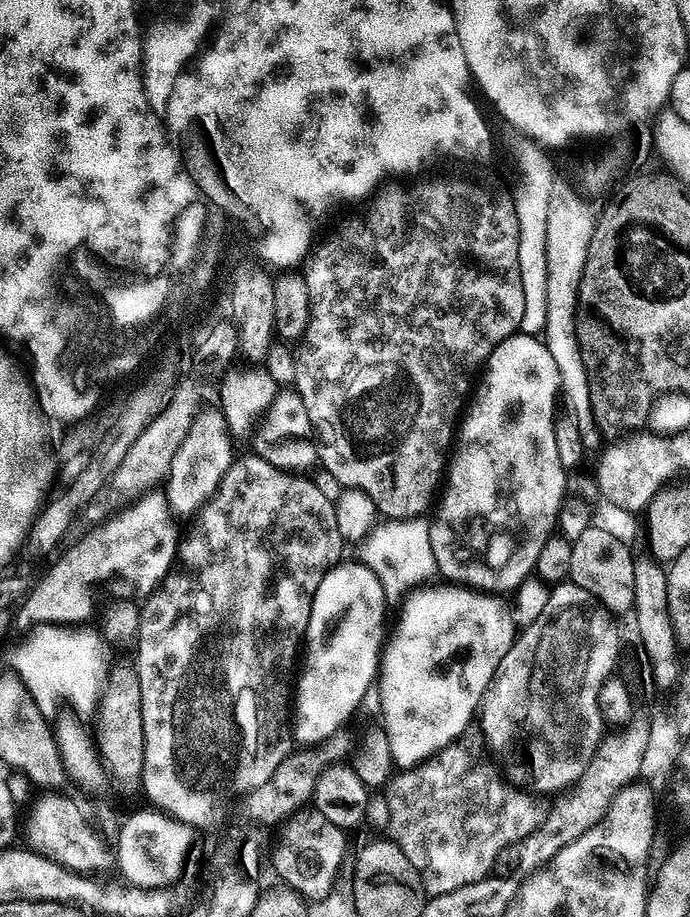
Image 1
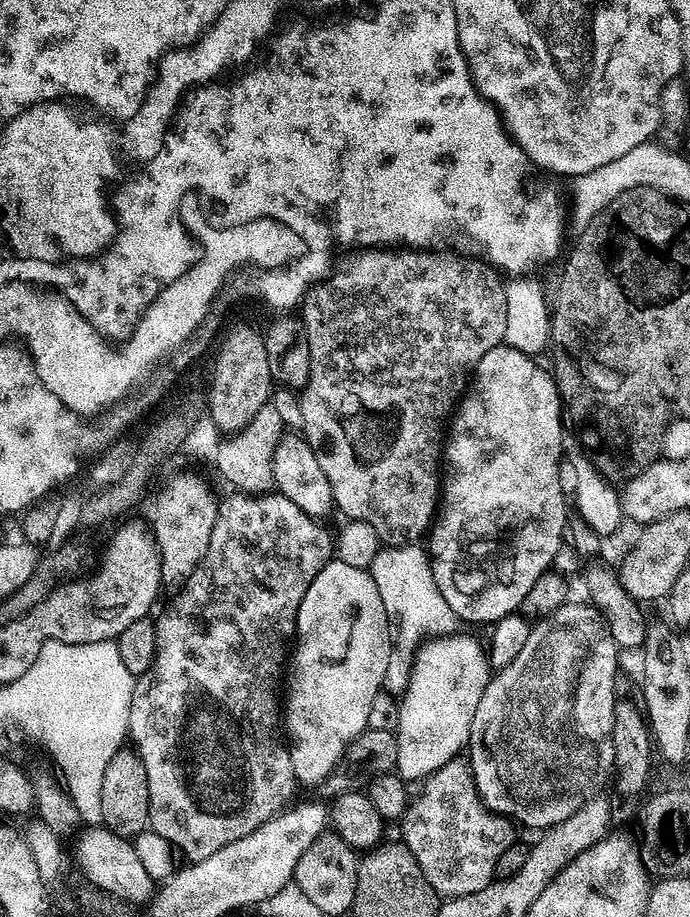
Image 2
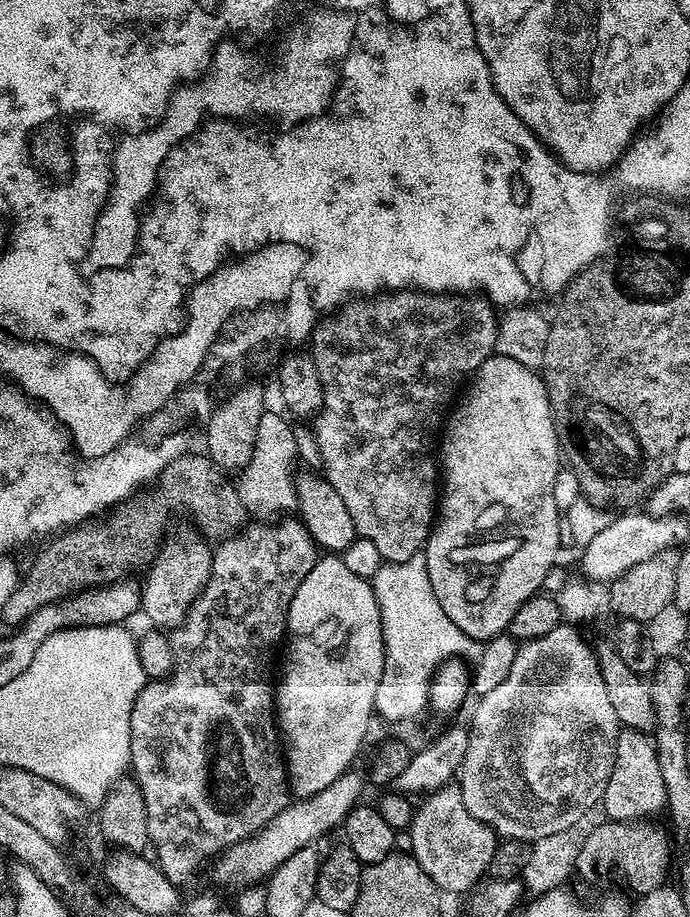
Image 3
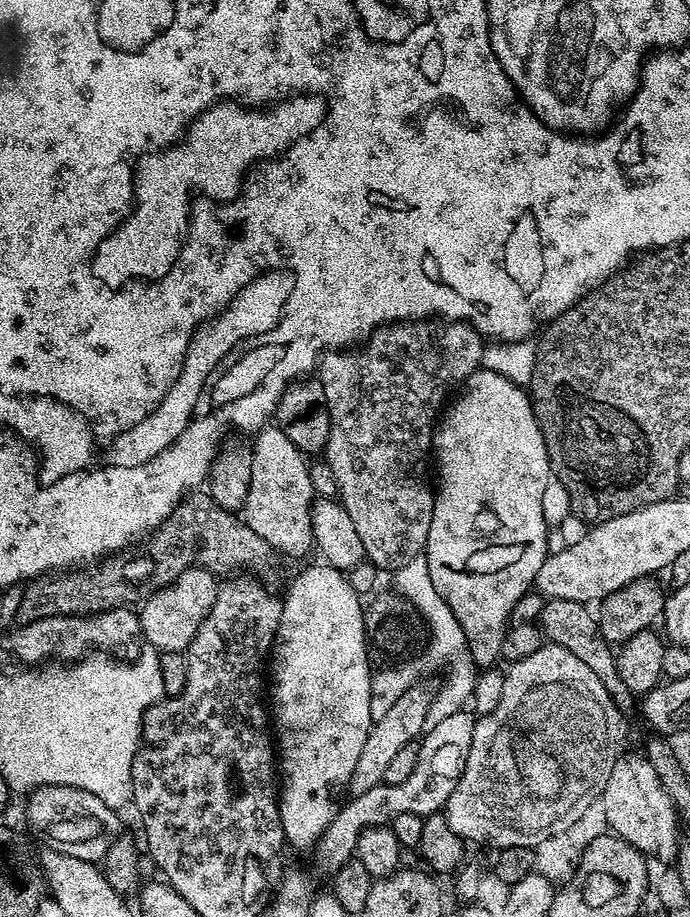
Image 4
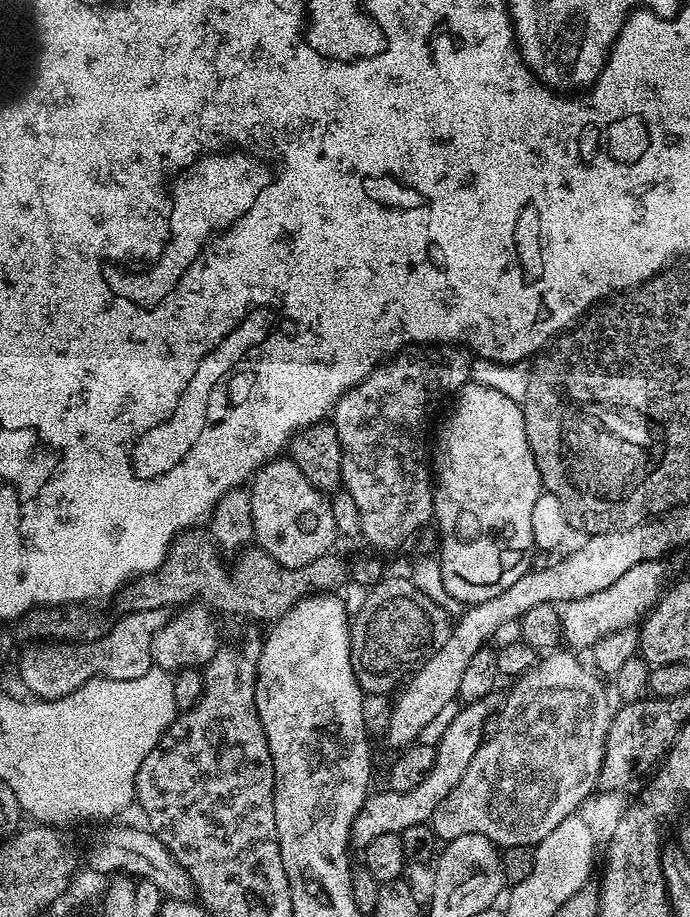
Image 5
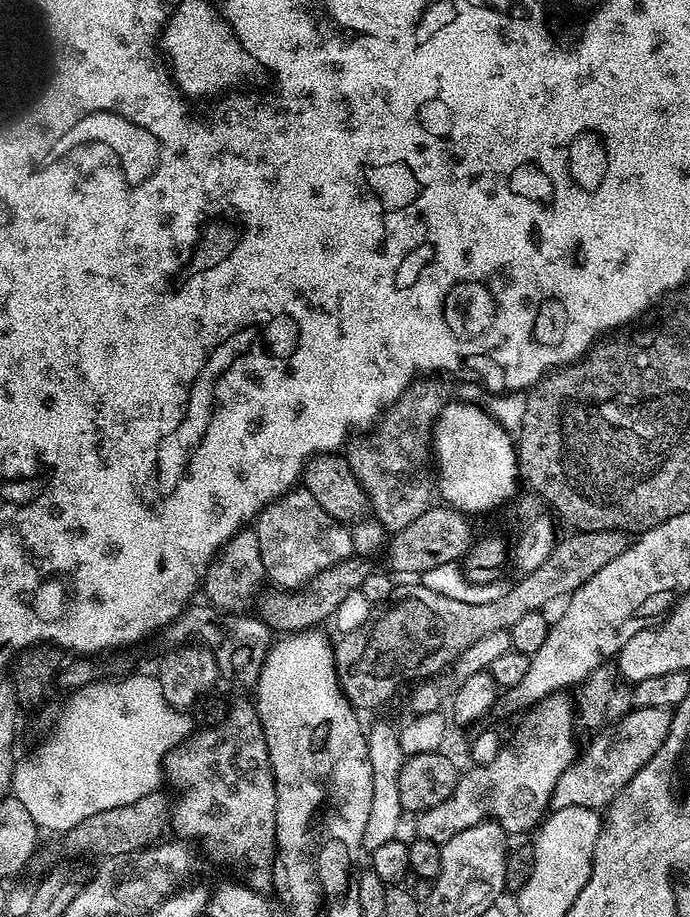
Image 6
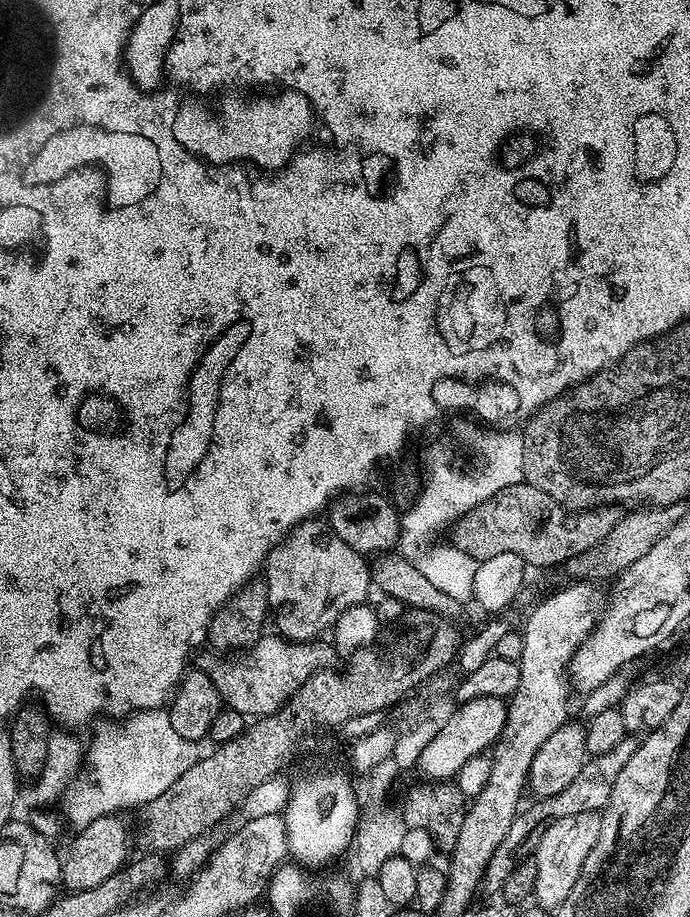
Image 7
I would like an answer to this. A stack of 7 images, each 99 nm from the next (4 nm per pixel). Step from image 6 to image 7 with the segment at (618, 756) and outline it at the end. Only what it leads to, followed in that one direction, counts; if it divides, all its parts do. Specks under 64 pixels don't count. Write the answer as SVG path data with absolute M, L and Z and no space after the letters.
M626 738L622 742L618 742L618 746L614 746L614 750L592 756L586 760L582 770L574 778L574 782L571 782L566 789L552 797L537 799L534 802L536 804L530 805L528 809L525 807L523 810L517 811L514 822L510 822L510 830L506 830L506 838L502 838L502 842L498 842L498 850L494 850L494 854L490 854L490 862L484 871L483 891L499 893L500 887L506 882L506 874L510 874L510 870L514 870L514 866L518 866L535 853L537 840L540 839L541 833L556 819L566 818L567 815L579 814L583 811L599 813L603 810L608 805L614 778L618 778L618 774L622 774L622 766L626 766L626 762L630 762L636 745L635 739Z

